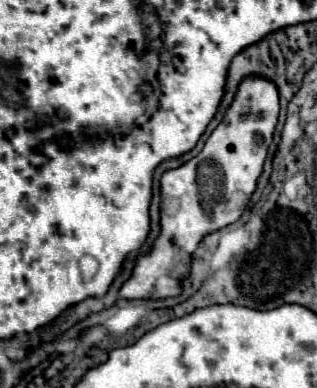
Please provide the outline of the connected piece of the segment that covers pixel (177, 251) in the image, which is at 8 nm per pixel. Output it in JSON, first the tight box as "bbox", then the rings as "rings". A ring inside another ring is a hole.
{"bbox":[120,80,278,300],"rings":[[[242,80],[242,88],[238,88],[238,96],[234,104],[228,108],[220,126],[210,134],[204,150],[182,164],[176,170],[170,170],[160,180],[160,224],[162,232],[154,242],[150,254],[138,258],[132,278],[120,288],[120,298],[124,300],[164,300],[182,294],[182,280],[190,274],[190,256],[198,248],[204,236],[236,222],[246,210],[252,192],[256,190],[256,182],[264,170],[264,160],[268,154],[268,146],[272,144],[272,132],[278,122],[278,88],[274,84],[266,84],[266,80]],[[234,132],[246,132],[246,138],[240,140]]]}

